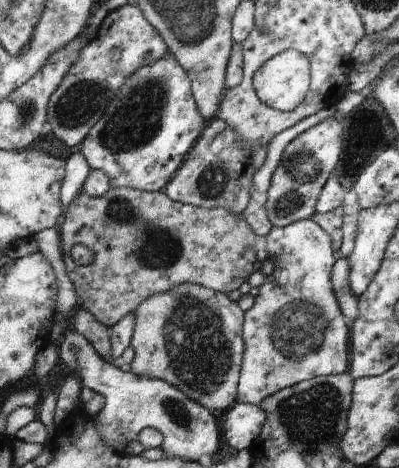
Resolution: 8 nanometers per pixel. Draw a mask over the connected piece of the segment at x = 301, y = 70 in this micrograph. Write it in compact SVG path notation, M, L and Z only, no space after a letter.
M286 50L266 60L265 64L258 68L253 77L253 86L262 103L275 110L291 112L304 101L308 93L310 73L309 61L303 53L298 50Z

